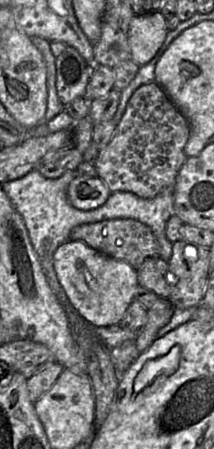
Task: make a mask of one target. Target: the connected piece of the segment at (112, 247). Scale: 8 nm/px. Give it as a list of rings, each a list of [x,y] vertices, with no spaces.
[[[132,218],[111,219],[76,226],[72,229],[69,240],[83,241],[97,251],[129,263],[136,270],[146,258],[160,256],[161,251],[152,229]]]

